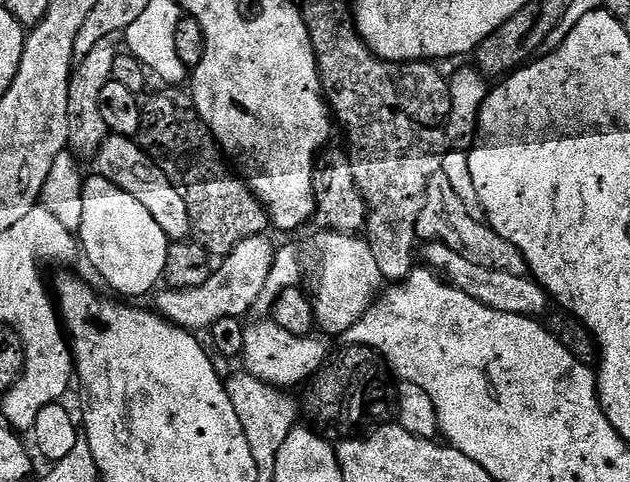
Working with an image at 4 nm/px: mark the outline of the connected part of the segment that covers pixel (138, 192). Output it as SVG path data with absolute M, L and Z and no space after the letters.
M109 135L94 154L99 176L126 190L150 215L154 215L154 223L162 227L162 231L173 242L180 243L189 236L188 212L182 203L181 195L173 185L173 178L163 173L155 163L150 160L149 154L131 137L117 137Z

